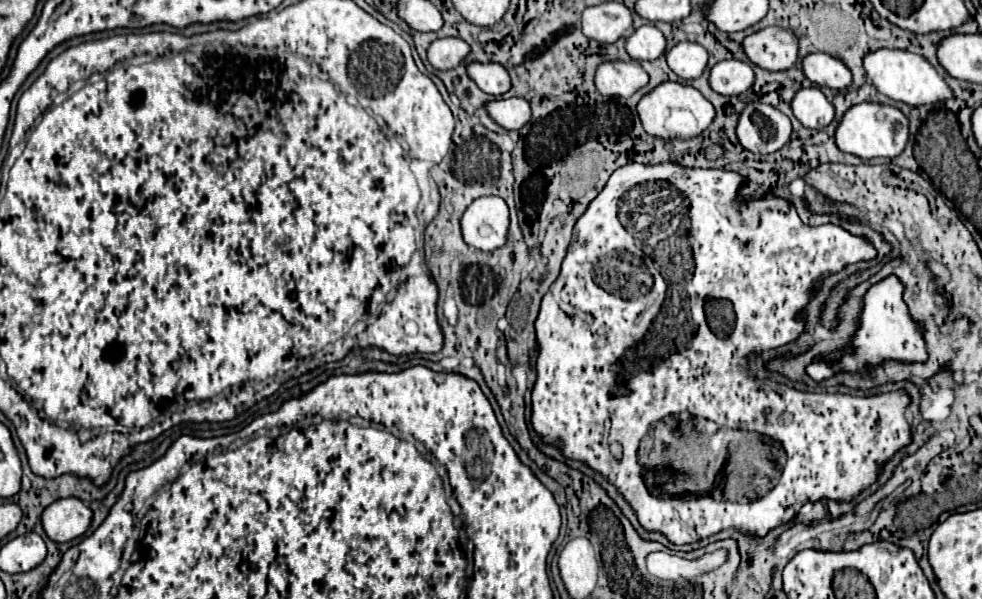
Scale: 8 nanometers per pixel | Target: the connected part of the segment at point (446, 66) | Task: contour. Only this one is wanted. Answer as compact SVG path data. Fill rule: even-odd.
M440 38L428 48L428 62L436 70L454 70L470 52L470 46L460 38Z

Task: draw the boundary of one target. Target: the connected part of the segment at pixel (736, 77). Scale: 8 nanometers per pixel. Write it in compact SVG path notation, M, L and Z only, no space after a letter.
M722 60L710 70L710 86L722 96L738 96L754 84L754 72L740 60Z

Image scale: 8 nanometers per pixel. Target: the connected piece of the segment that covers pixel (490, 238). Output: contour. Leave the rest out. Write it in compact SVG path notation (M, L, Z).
M498 196L476 198L460 222L464 242L478 250L496 250L508 240L510 212L508 204Z

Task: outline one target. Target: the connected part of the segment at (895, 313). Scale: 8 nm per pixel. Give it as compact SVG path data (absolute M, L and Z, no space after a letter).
M888 276L880 284L872 286L864 296L864 310L860 318L860 328L854 334L854 348L850 354L842 356L840 362L816 362L808 366L810 378L816 382L832 376L838 370L846 372L866 372L872 366L878 366L882 360L900 360L900 362L924 362L926 360L926 344L922 338L922 330L910 318L908 308L902 300L902 284L896 276Z

